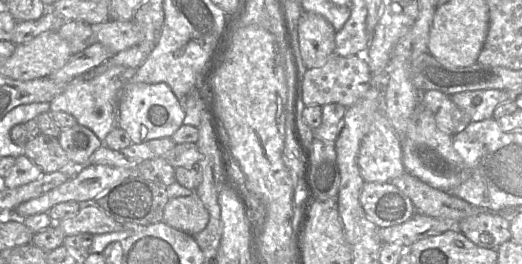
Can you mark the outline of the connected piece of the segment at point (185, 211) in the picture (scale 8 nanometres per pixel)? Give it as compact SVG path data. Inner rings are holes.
M193 193L193 195L187 197L169 199L164 208L162 222L195 236L207 226L209 212L200 198Z

